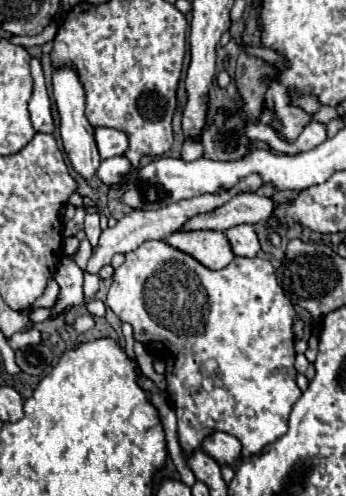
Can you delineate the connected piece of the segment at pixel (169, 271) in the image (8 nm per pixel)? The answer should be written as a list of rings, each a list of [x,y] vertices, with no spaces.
[[[146,241],[138,249],[126,253],[126,261],[114,271],[112,285],[108,289],[106,305],[120,317],[120,321],[128,321],[134,327],[134,339],[136,341],[144,343],[150,351],[154,351],[154,357],[158,357],[166,363],[166,383],[168,383],[168,391],[170,391],[170,397],[174,401],[174,411],[176,411],[176,417],[178,417],[178,441],[180,441],[180,447],[182,447],[182,455],[186,459],[192,457],[192,453],[196,449],[202,449],[202,441],[210,433],[216,433],[216,431],[224,431],[224,433],[229,433],[240,439],[242,457],[248,457],[252,453],[260,453],[264,445],[276,441],[278,437],[282,437],[286,433],[290,409],[302,395],[302,391],[296,385],[296,369],[294,369],[292,323],[294,323],[296,311],[294,311],[290,299],[282,293],[282,287],[276,281],[276,271],[266,257],[262,257],[262,255],[252,257],[252,259],[236,257],[228,267],[212,271],[212,269],[200,265],[190,255],[170,247],[164,241]]]

